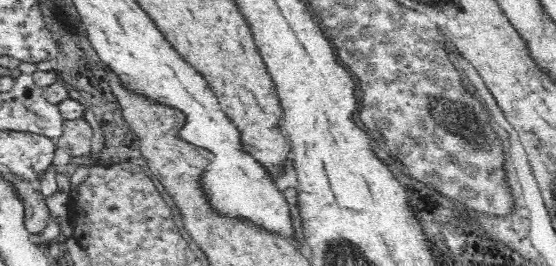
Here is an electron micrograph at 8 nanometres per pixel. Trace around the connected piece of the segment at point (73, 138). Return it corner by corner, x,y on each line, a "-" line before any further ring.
84,118
63,121
62,135
56,139
57,147
72,157
90,154
92,128

